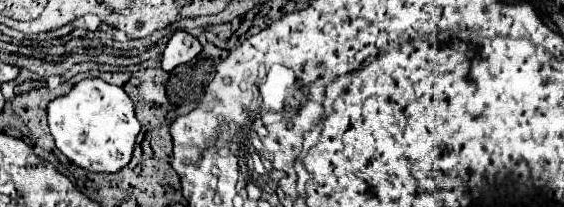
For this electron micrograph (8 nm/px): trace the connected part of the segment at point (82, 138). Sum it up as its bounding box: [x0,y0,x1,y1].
[48,77,140,173]

